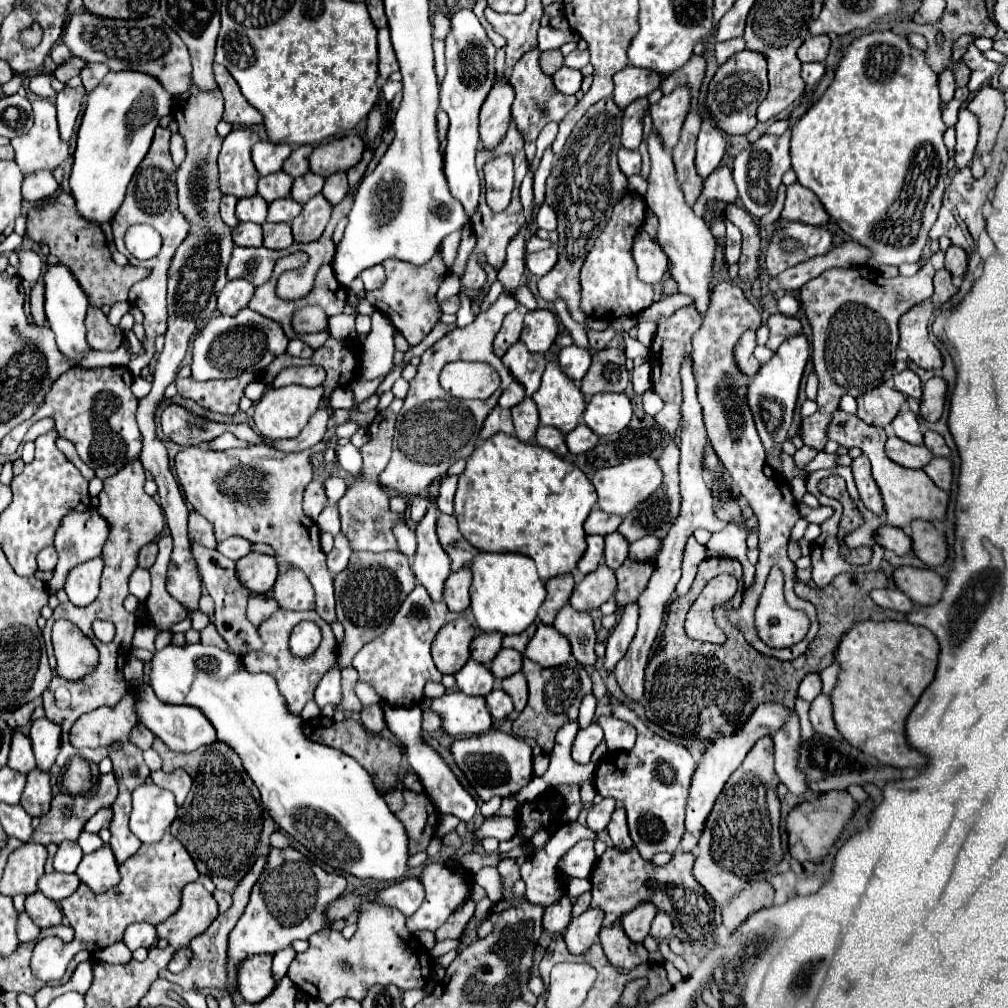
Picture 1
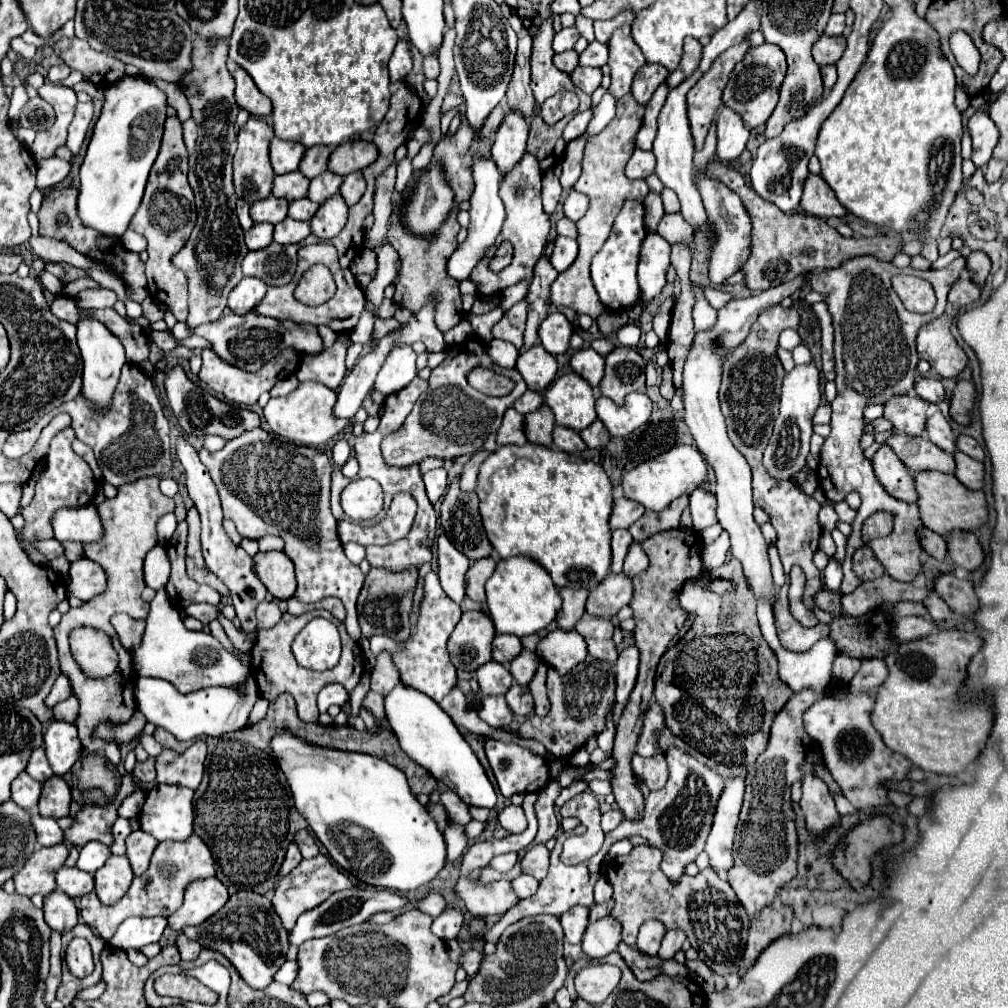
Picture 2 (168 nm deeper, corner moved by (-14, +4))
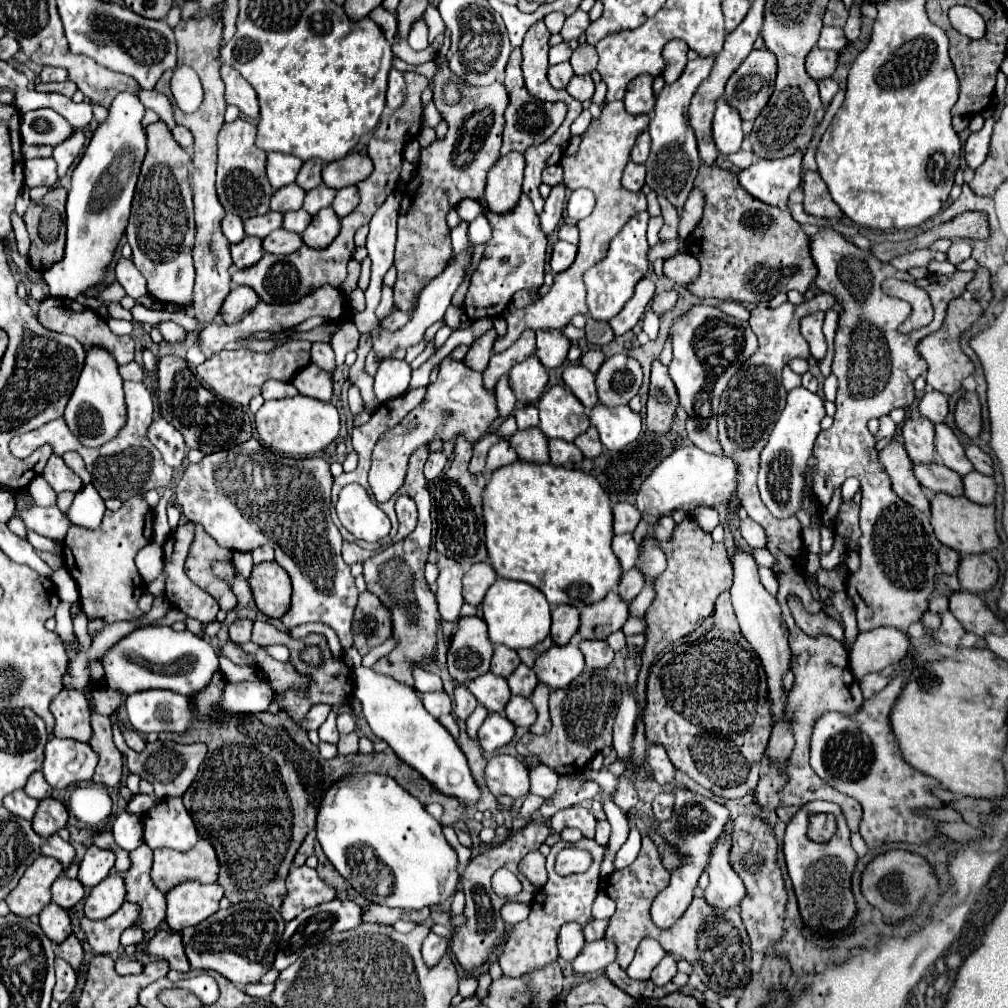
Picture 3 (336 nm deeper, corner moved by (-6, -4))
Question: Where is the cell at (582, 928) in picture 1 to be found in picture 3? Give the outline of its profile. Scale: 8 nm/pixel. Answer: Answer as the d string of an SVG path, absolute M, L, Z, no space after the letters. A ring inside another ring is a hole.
M600 938L594 942L586 942L582 952L572 960L574 972L578 974L592 974L604 970L610 962L616 960L616 944Z

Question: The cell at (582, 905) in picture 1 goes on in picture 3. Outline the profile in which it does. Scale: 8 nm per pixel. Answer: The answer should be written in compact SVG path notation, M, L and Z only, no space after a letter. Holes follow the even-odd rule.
M590 920L590 922L584 926L586 942L592 942L592 940L602 938L604 932L606 932L606 926L608 926L608 920Z

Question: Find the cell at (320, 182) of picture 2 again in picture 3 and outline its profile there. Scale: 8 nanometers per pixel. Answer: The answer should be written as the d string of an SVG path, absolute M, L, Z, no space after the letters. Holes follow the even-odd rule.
M320 184L318 188L306 192L306 198L304 198L304 206L302 208L306 212L310 212L310 214L316 214L318 210L328 208L332 204L334 196L336 196L336 190L334 188L328 188L328 186Z

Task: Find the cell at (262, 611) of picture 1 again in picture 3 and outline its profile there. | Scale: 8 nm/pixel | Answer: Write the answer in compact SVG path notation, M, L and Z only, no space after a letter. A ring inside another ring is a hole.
M238 618L230 624L230 640L236 644L244 644L252 636L252 620L250 618Z

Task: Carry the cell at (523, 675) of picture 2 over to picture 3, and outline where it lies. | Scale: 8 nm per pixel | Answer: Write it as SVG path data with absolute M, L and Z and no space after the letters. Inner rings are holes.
M520 664L506 680L508 680L508 686L510 686L512 694L524 696L524 698L528 698L532 694L534 686L538 684L538 678L536 678L534 670L528 668L528 666L524 666L524 664Z

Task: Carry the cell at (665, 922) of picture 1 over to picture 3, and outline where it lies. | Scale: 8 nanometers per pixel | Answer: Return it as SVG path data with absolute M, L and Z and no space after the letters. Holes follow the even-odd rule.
M664 954L664 958L658 964L658 968L652 970L650 980L656 986L664 986L664 984L668 984L674 978L674 974L676 974L676 960L674 960L672 954Z

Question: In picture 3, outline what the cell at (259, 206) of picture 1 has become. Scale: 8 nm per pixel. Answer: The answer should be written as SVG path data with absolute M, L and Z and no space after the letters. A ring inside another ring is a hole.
M266 212L262 216L254 216L244 222L244 232L248 236L258 236L266 238L272 230L282 226L282 214L280 212Z

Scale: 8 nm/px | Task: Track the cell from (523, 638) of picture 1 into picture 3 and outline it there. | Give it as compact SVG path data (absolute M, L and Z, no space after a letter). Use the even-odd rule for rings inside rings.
M534 646L534 648L522 648L522 650L518 650L518 656L520 656L520 660L522 660L522 664L526 664L526 666L534 666L534 660L538 658L538 654L540 654L540 650L538 650L538 646Z

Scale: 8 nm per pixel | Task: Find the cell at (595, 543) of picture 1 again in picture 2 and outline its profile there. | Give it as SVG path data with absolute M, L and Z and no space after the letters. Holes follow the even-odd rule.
M614 530L612 532L612 572L614 574L622 572L622 564L624 564L624 558L626 558L632 542L634 542L634 538L630 536L628 530Z

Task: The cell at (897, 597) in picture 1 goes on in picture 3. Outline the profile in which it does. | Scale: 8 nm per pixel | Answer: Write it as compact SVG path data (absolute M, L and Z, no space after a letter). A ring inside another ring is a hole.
M948 610L940 612L938 616L940 616L940 628L936 632L932 632L932 640L942 646L958 648L958 642L964 634L964 628L958 624L958 620Z

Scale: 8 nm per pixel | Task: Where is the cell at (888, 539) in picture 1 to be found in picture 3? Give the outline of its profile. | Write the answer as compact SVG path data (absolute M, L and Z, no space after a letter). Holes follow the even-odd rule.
M942 546L938 550L938 566L942 568L944 574L954 574L958 570L958 560L960 560L960 556L952 548Z

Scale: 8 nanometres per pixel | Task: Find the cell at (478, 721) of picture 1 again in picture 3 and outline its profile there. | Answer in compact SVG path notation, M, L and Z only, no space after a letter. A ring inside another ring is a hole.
M490 712L484 720L484 724L478 730L478 740L480 746L488 752L494 752L500 746L506 746L512 736L514 736L514 724L510 724L510 720L498 712Z

